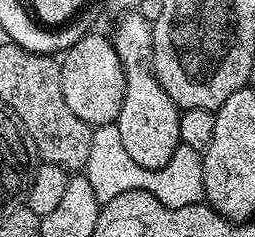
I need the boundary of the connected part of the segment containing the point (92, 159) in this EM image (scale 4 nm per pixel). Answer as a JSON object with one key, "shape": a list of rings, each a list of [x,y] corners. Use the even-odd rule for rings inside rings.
{"shape":[[[115,124],[92,129],[85,176],[89,184],[93,184],[93,192],[97,192],[97,200],[100,204],[130,190],[149,192],[169,208],[198,206],[204,201],[203,156],[200,151],[180,144],[173,152],[169,164],[165,164],[161,169],[141,168],[141,164],[137,164],[137,160],[133,160],[133,156],[125,152],[125,144],[121,144],[121,132]]]}

